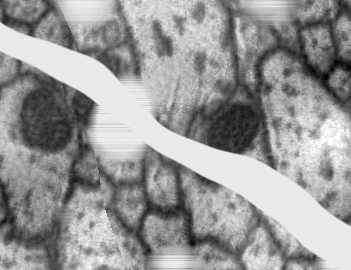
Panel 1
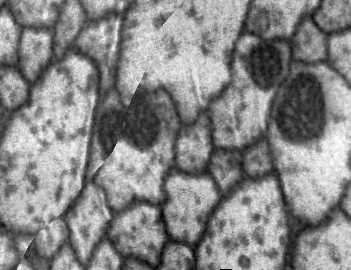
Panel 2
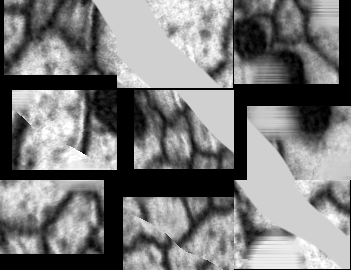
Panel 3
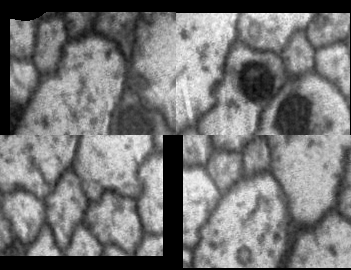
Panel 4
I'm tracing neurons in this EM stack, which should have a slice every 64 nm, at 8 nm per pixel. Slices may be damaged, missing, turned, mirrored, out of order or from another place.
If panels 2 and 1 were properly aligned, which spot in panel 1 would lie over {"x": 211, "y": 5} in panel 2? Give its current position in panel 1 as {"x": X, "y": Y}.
{"x": 161, "y": 10}

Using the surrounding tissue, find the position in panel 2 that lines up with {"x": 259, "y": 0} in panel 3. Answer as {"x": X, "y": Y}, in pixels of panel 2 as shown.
{"x": 276, "y": 22}

